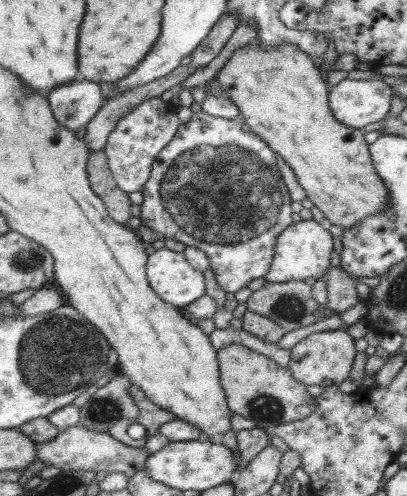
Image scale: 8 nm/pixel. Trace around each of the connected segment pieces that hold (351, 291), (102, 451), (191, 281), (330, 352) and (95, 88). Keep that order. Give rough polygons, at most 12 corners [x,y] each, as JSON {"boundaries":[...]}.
{"boundaries":[[[331,267],[326,307],[340,315],[360,300],[355,278]],[[80,424],[36,443],[36,460],[62,471],[144,470],[146,447]],[[166,247],[147,257],[149,286],[186,307],[206,294],[203,273]],[[343,328],[314,332],[287,367],[302,384],[344,382],[357,354]],[[76,77],[45,94],[56,121],[84,128],[104,102]]]}

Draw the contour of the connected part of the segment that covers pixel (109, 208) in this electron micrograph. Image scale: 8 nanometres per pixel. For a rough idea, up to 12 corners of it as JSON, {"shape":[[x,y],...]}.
{"shape":[[104,150],[89,151],[92,190],[120,224],[133,218]]}

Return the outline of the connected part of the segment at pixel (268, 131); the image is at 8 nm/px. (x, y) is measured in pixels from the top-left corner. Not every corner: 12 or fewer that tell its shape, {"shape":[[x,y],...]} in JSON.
{"shape":[[293,44],[216,74],[326,224],[391,208],[361,129]]}

